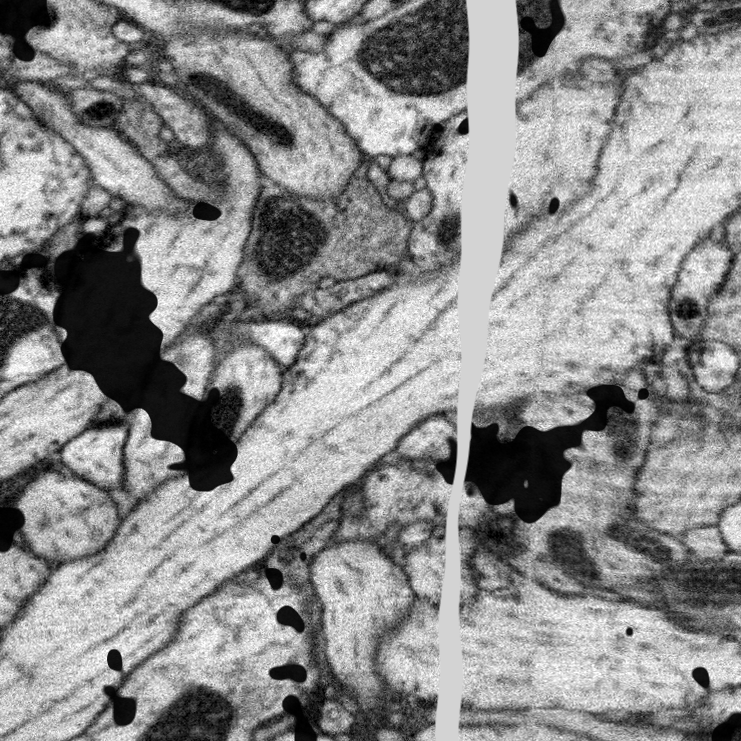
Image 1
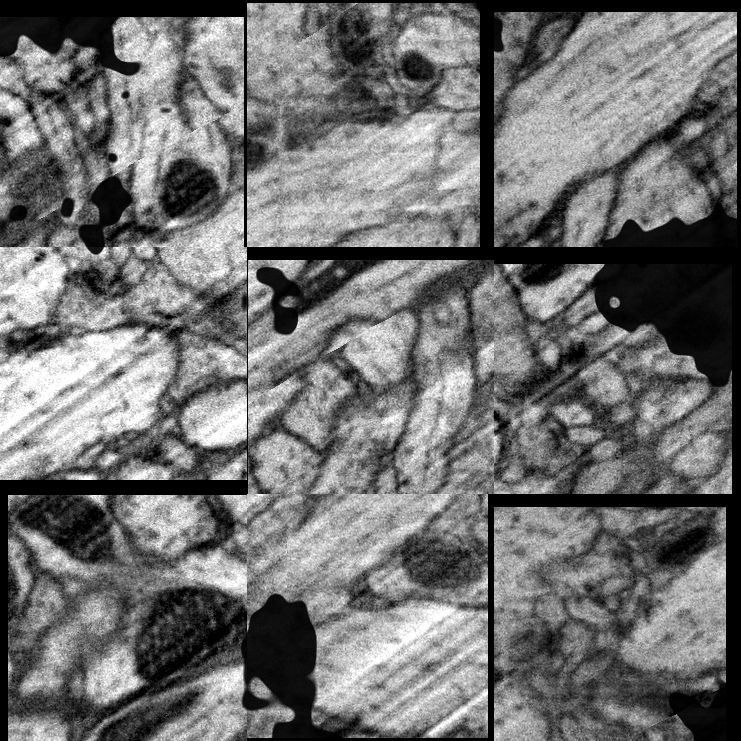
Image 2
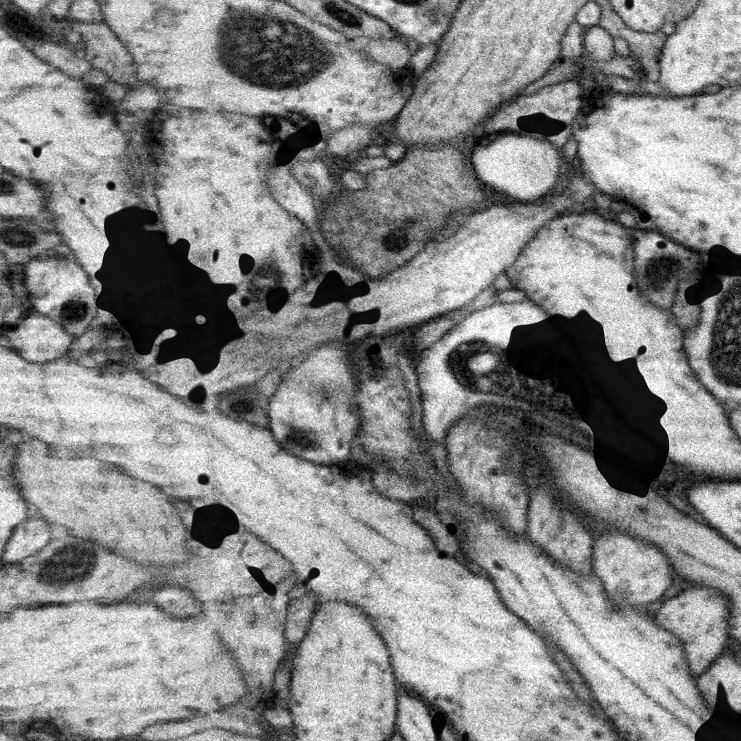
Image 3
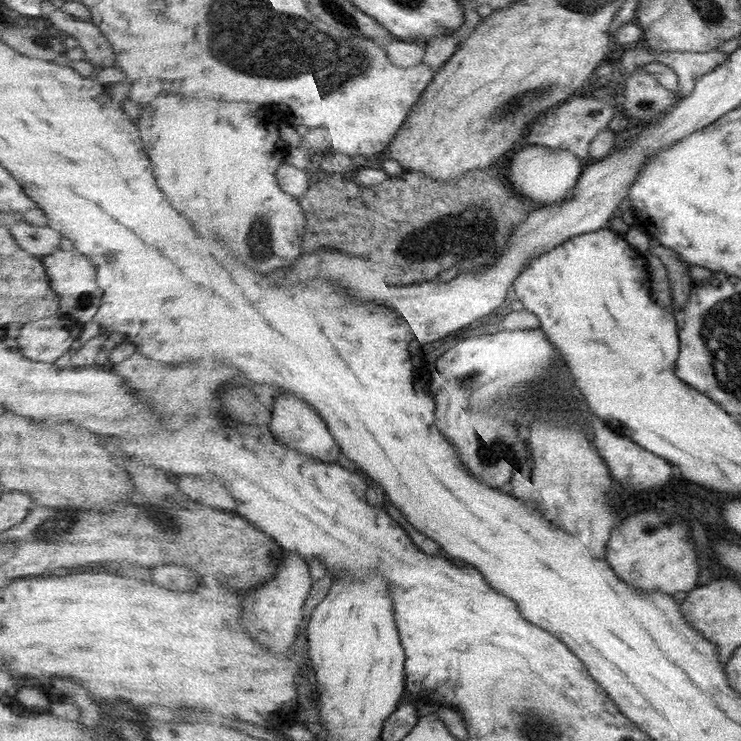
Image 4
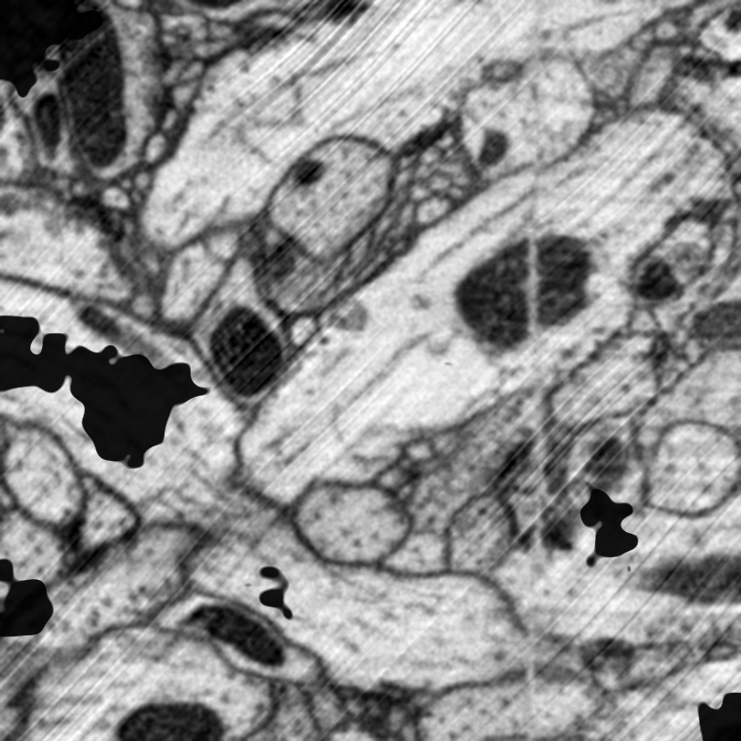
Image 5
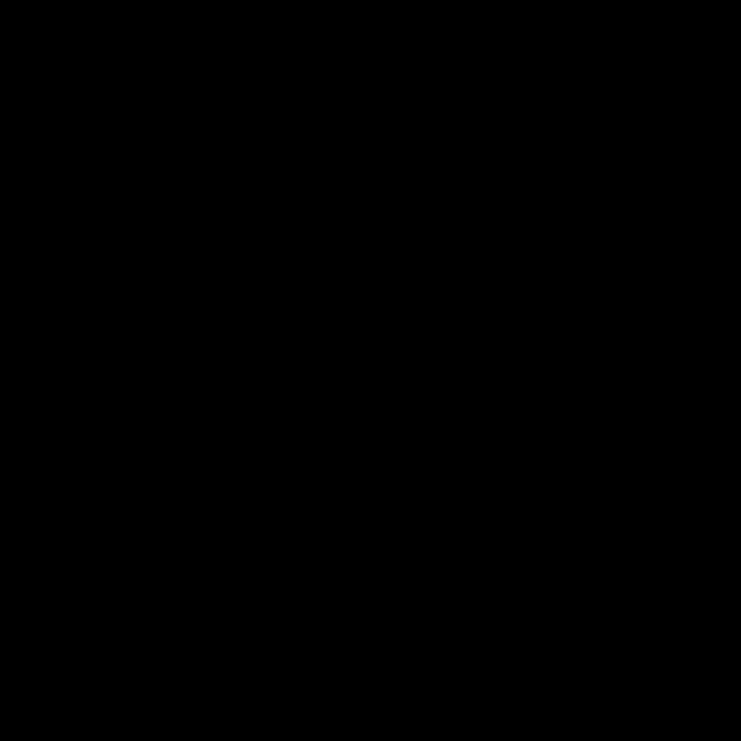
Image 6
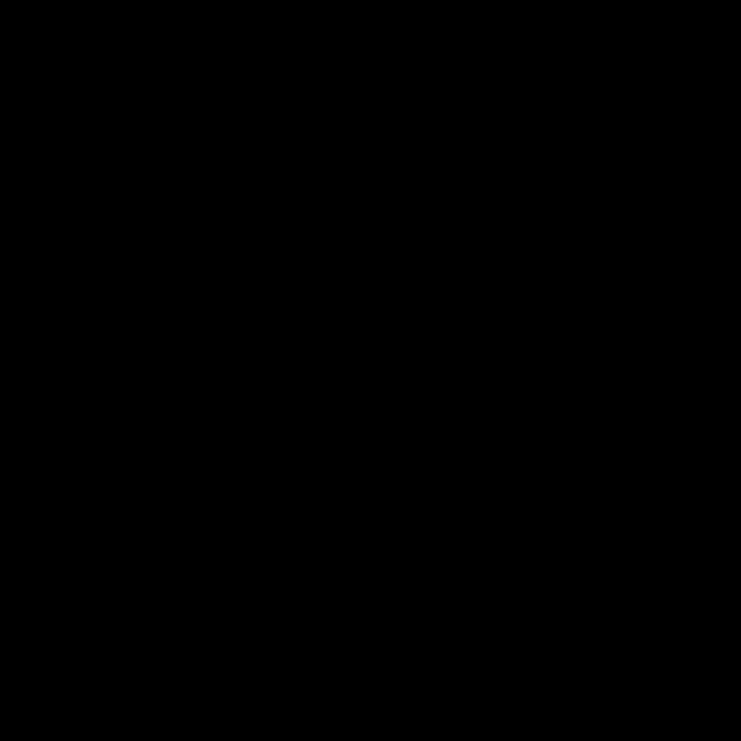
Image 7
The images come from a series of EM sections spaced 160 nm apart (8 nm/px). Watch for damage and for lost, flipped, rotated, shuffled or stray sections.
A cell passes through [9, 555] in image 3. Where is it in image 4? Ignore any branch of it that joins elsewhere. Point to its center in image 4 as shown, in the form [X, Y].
[11, 507]

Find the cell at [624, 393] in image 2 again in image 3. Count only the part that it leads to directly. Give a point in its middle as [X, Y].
[346, 141]

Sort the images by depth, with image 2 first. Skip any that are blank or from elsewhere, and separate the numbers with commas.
2, 3, 4, 1, 5

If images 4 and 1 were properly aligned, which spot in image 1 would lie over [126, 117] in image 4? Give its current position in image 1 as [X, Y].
[634, 104]

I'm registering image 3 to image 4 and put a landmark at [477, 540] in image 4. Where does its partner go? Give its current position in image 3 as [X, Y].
[493, 551]

